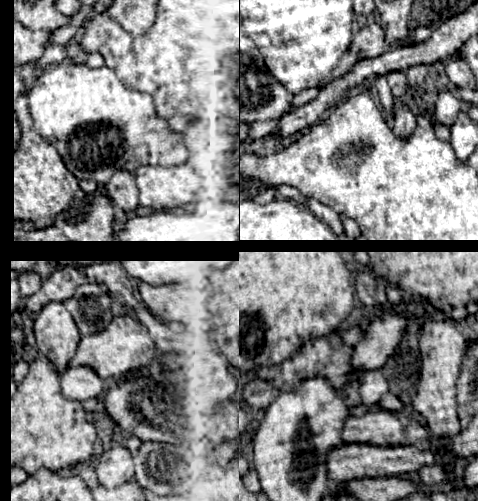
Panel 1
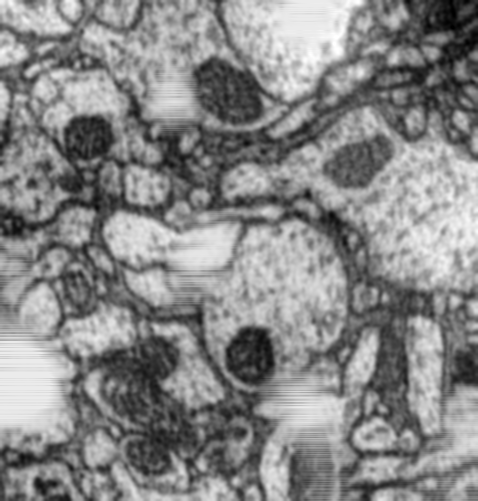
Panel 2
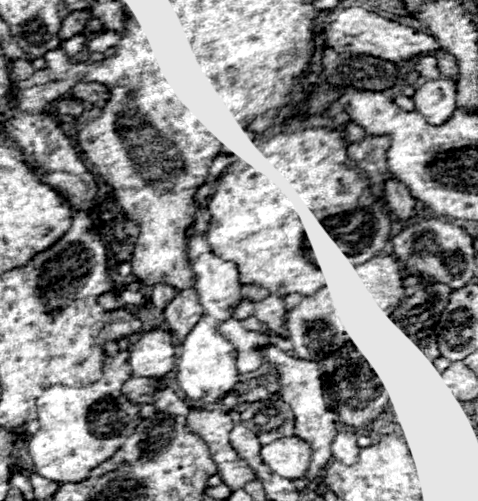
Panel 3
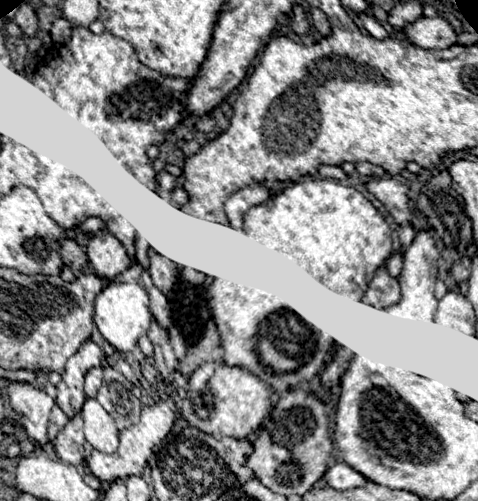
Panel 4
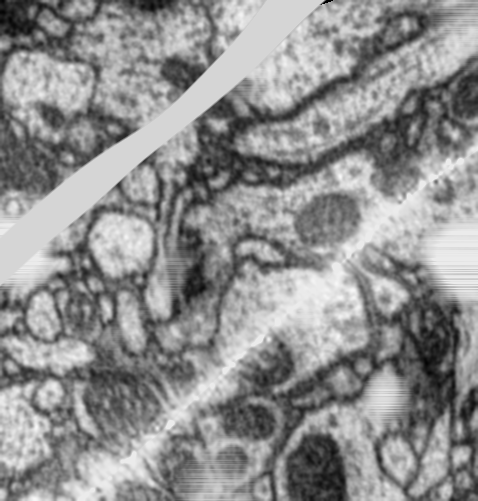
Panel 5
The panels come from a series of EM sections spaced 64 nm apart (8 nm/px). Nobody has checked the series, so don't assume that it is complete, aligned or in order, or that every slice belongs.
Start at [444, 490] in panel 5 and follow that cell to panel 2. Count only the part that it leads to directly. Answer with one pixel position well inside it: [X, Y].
[409, 441]

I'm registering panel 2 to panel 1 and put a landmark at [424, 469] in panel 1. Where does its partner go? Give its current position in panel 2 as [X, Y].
[416, 479]

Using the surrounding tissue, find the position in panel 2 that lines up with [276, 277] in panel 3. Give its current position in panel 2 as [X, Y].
[218, 309]

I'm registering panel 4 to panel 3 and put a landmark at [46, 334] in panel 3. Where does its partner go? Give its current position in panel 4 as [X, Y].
[93, 116]

